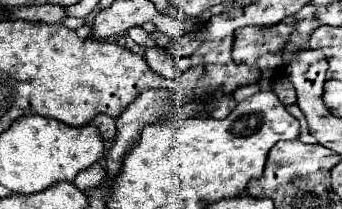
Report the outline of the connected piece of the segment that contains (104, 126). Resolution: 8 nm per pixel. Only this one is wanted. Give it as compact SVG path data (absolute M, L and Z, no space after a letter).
M98 114L94 120L92 120L94 126L98 126L100 134L104 140L112 140L114 134L116 134L116 118L112 116L106 116L106 114Z

